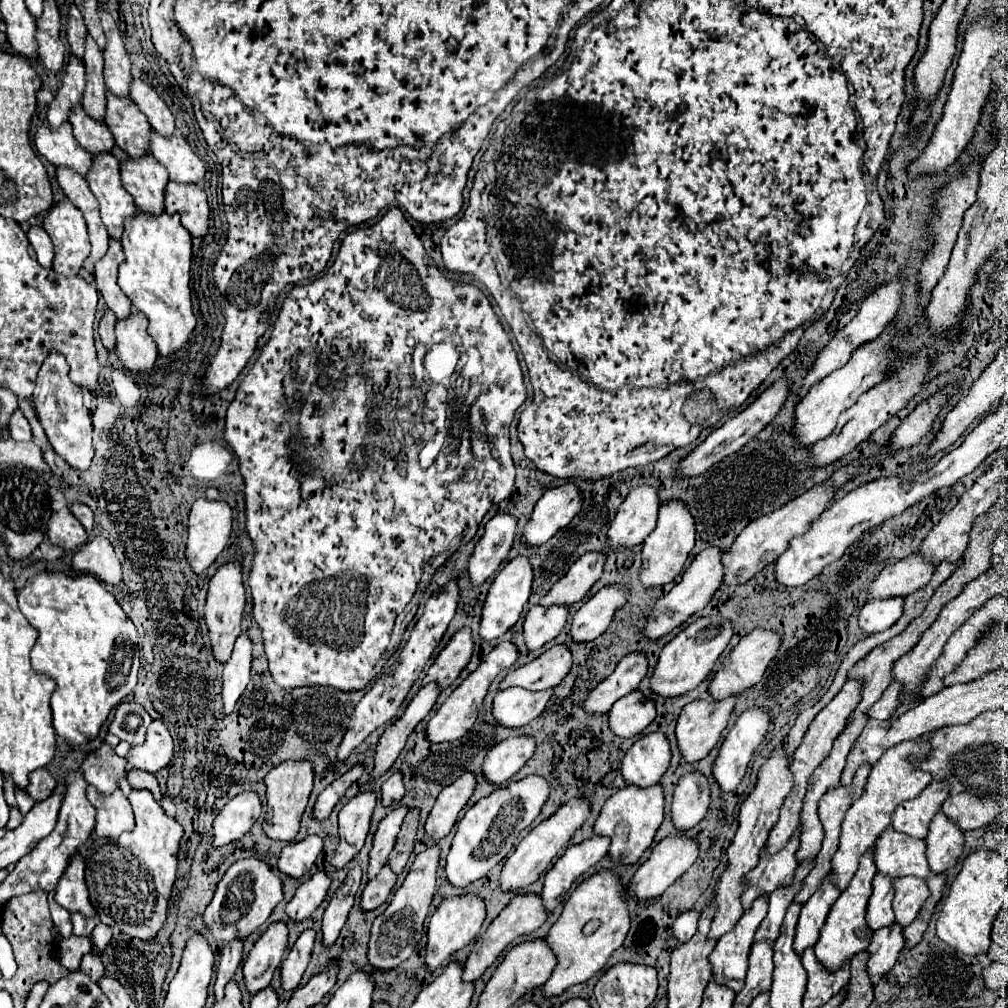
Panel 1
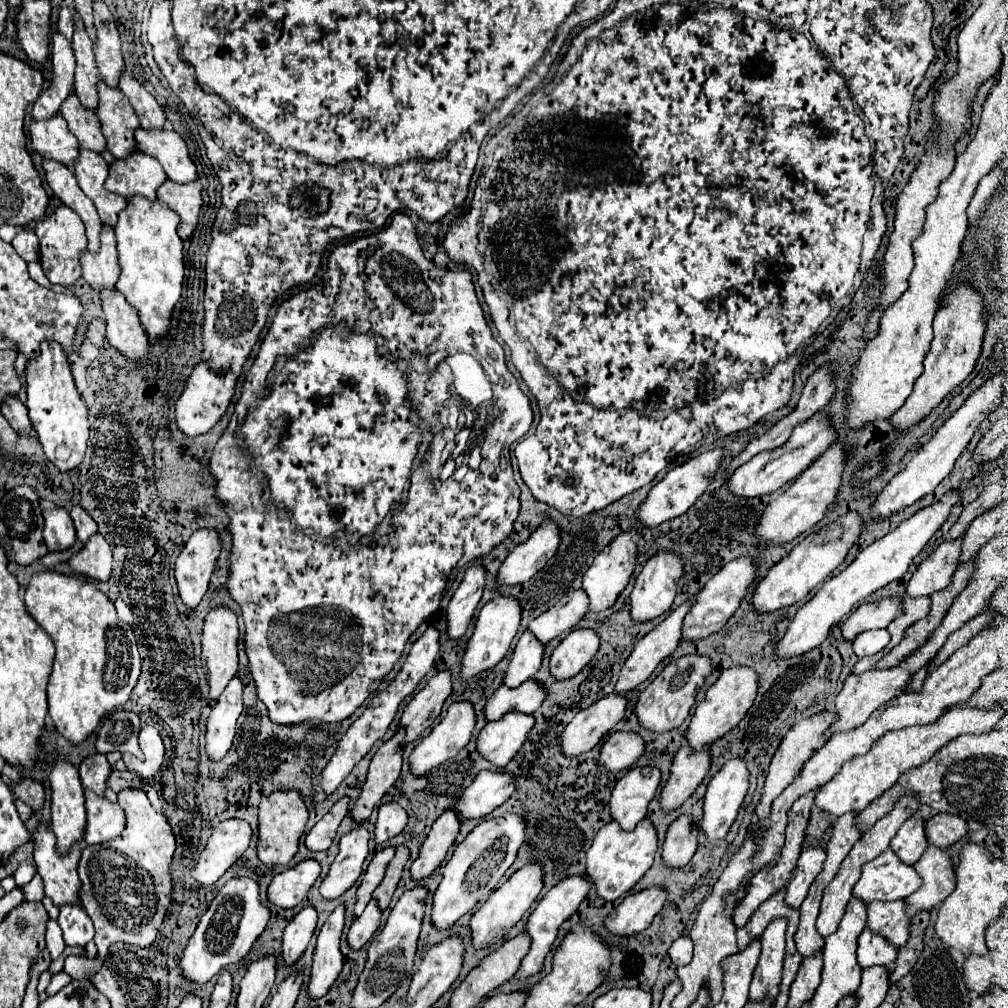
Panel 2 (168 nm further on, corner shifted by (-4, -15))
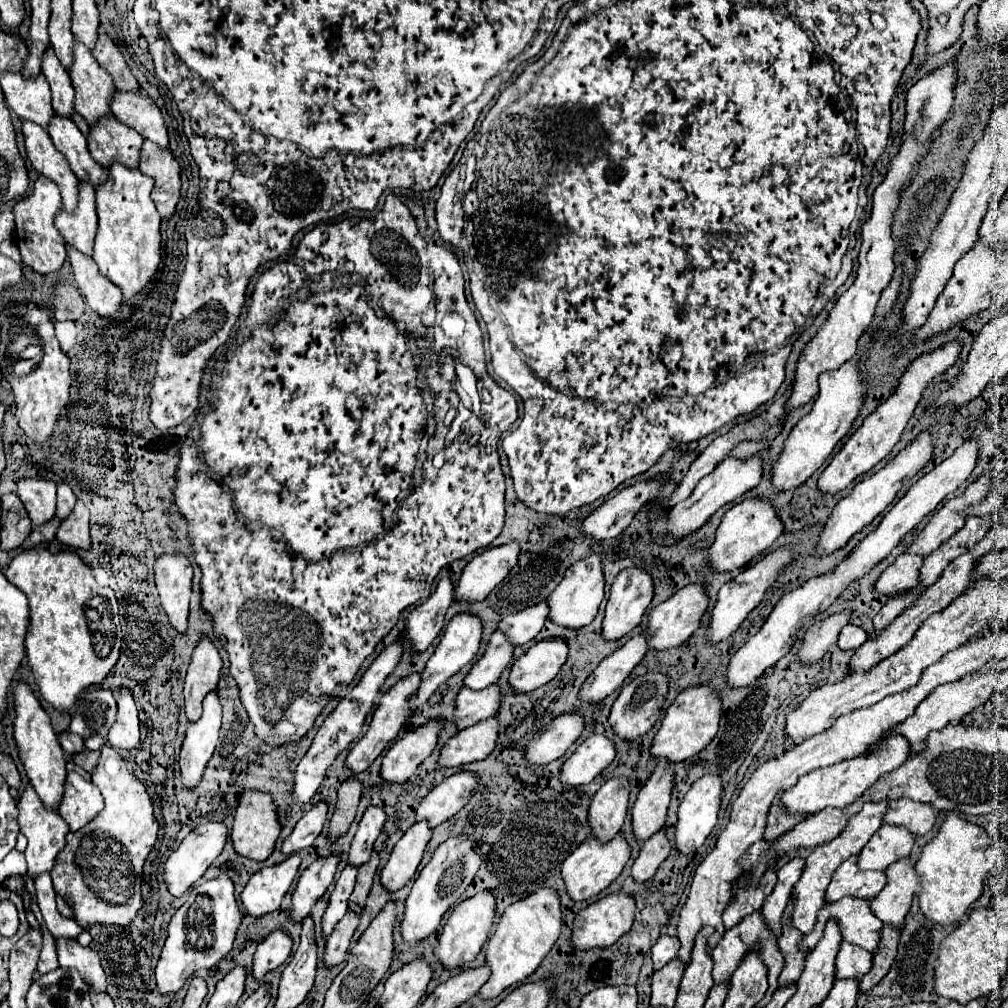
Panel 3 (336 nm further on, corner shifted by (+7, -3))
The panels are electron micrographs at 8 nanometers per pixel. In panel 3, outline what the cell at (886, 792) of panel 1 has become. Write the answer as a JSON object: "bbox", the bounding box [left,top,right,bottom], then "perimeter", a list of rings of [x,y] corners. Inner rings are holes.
{"bbox":[791,802,887,934],"perimeter":[[[867,802],[863,804],[863,810],[857,814],[857,816],[851,816],[845,830],[833,838],[831,842],[823,844],[823,846],[817,846],[807,858],[805,858],[805,866],[803,866],[803,874],[799,878],[799,882],[793,886],[793,914],[791,914],[791,924],[801,930],[803,934],[805,932],[811,932],[813,930],[813,924],[817,920],[817,912],[821,910],[821,906],[825,904],[825,888],[829,884],[829,878],[831,874],[851,856],[857,856],[861,852],[861,848],[869,842],[869,838],[881,828],[881,822],[883,822],[883,814],[885,814],[885,808],[887,808],[887,802]]]}

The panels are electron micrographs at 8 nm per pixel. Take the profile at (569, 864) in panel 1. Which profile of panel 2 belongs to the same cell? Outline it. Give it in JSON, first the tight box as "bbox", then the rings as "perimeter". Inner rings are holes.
{"bbox":[518,874,592,978],"perimeter":[[[584,874],[584,876],[568,876],[564,880],[560,880],[560,884],[556,884],[540,902],[538,906],[534,908],[534,912],[530,914],[528,918],[528,924],[526,924],[526,930],[528,934],[532,936],[532,946],[530,946],[530,952],[526,954],[526,958],[522,960],[522,966],[518,970],[518,978],[526,978],[526,976],[532,976],[536,972],[542,970],[542,962],[544,962],[544,956],[548,954],[552,942],[556,940],[556,934],[558,934],[558,928],[562,926],[564,920],[568,920],[576,908],[580,906],[580,902],[584,900],[584,896],[588,894],[588,890],[592,888],[592,880]]]}

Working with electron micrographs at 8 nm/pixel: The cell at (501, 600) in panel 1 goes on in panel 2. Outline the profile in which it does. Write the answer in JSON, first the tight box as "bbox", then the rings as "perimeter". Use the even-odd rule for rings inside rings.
{"bbox":[462,596,522,680],"perimeter":[[[498,596],[490,602],[484,604],[484,608],[478,614],[476,620],[476,628],[474,634],[466,646],[466,654],[462,658],[462,678],[468,680],[488,668],[494,668],[508,652],[518,628],[520,628],[520,620],[522,620],[522,606],[520,600],[514,596]]]}

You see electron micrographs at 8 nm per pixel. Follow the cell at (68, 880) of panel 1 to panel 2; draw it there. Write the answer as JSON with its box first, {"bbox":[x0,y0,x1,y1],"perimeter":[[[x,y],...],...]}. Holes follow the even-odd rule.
{"bbox":[32,826,80,908],"perimeter":[[[40,826],[32,840],[36,840],[34,860],[38,872],[44,880],[44,892],[52,898],[52,902],[60,908],[64,904],[80,906],[80,878],[78,878],[78,862],[80,862],[80,846],[76,844],[68,856],[60,856],[54,848],[56,836],[48,826]]]}

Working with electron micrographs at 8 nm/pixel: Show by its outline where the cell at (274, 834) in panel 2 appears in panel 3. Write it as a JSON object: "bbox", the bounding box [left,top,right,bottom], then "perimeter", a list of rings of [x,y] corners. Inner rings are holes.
{"bbox":[229,790,281,862],"perimeter":[[[245,790],[239,798],[233,828],[231,828],[231,834],[229,834],[235,852],[243,858],[251,858],[251,860],[261,862],[261,860],[271,856],[273,846],[279,838],[279,832],[281,832],[281,826],[279,826],[277,812],[275,812],[275,806],[271,802],[271,796],[257,792],[257,790]]]}

